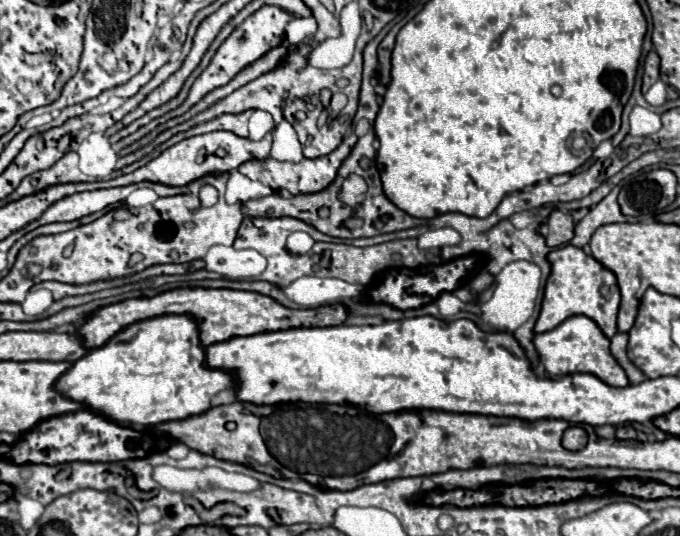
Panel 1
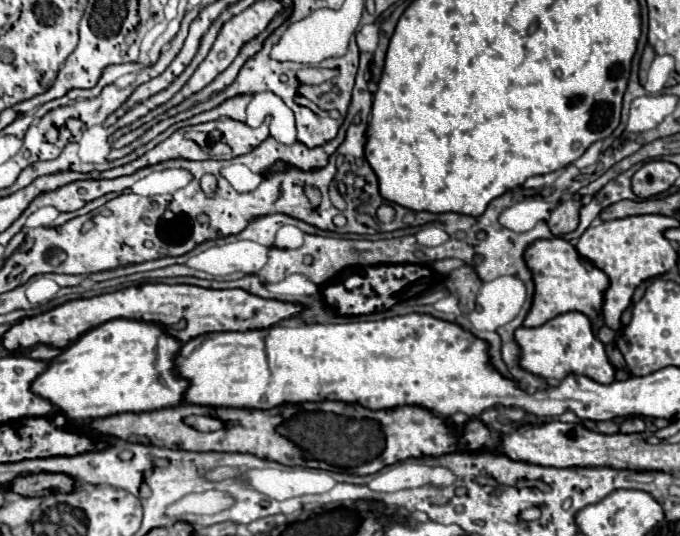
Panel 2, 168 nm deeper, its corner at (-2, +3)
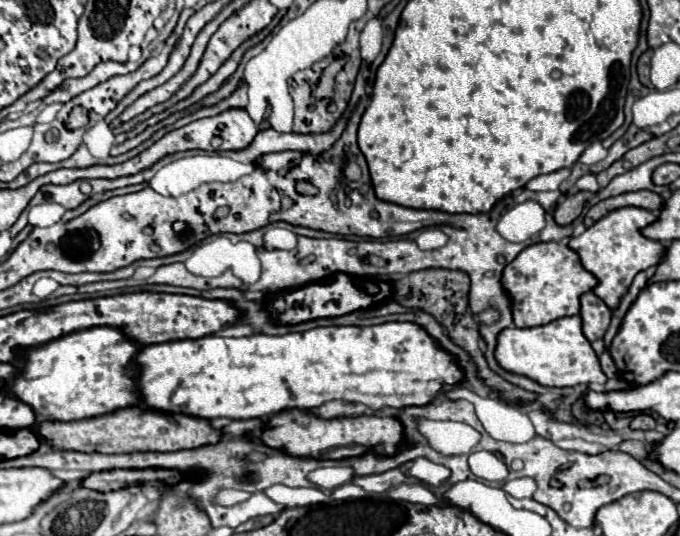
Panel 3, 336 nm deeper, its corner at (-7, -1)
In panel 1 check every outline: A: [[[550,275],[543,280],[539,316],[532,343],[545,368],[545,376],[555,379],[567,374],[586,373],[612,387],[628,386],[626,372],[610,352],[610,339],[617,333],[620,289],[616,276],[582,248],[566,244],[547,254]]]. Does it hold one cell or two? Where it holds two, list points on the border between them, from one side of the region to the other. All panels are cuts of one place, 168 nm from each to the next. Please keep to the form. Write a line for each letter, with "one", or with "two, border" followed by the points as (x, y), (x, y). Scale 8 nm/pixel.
A: two, border (535, 333), (540, 333), (554, 327), (570, 315), (583, 314), (589, 317), (609, 339)

